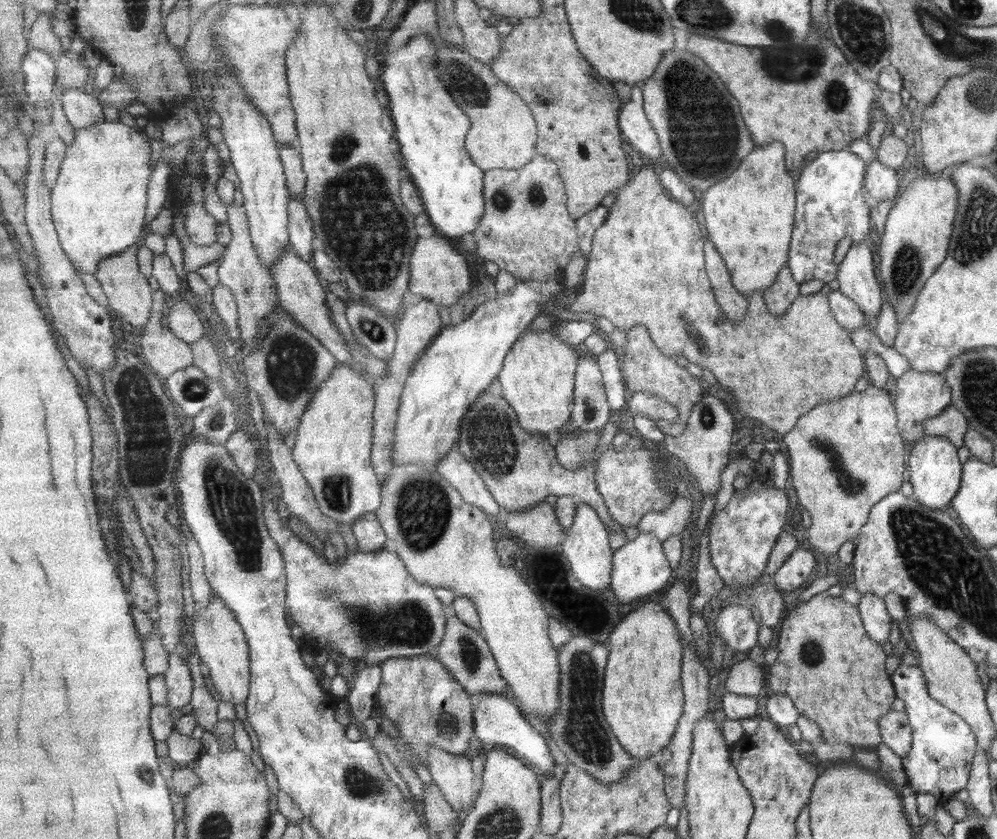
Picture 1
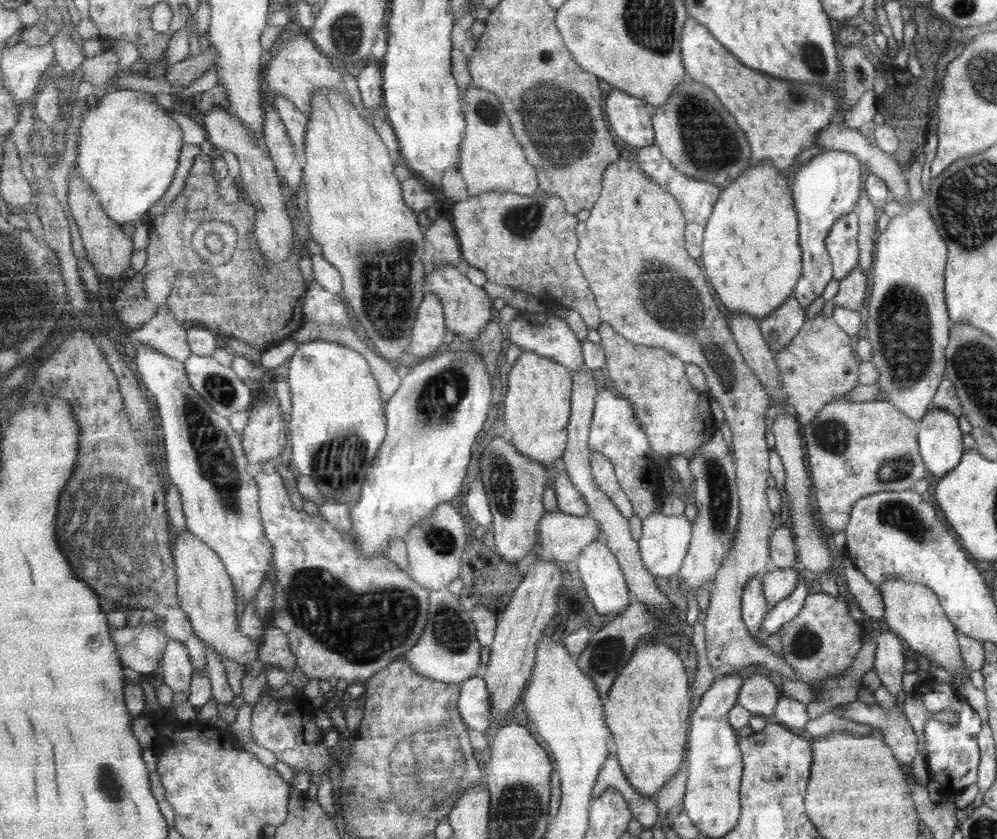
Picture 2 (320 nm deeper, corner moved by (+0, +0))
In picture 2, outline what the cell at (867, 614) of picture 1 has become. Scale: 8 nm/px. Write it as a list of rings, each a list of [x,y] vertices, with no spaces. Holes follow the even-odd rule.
[[[879,632],[879,636],[876,638],[875,658],[872,667],[881,681],[881,686],[899,701],[904,697],[901,686],[901,677],[905,673],[902,654],[904,648],[901,640],[894,633]]]

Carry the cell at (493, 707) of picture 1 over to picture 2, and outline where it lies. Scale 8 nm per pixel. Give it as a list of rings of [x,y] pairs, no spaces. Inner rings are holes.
[[[477,676],[461,683],[461,698],[458,707],[469,729],[484,734],[492,730],[495,724],[492,703],[493,698],[483,677]]]

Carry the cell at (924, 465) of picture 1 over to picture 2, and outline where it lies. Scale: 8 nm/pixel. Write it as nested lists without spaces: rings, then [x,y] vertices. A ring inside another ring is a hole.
[[[933,406],[928,409],[918,422],[918,453],[930,474],[939,478],[959,463],[965,450],[963,433],[952,414]]]

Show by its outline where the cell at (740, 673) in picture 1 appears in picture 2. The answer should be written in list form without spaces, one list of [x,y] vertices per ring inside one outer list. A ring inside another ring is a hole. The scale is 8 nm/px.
[[[760,673],[751,675],[749,678],[741,678],[736,704],[745,707],[745,710],[752,712],[753,716],[771,719],[777,698],[778,693],[773,681]]]

